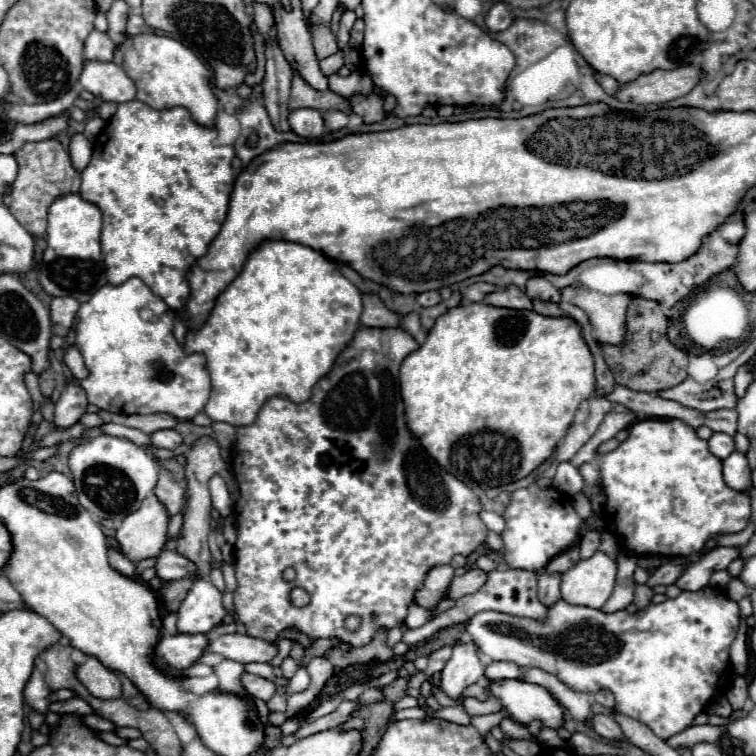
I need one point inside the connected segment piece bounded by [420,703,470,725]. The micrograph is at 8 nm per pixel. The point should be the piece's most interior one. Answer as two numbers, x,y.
457,714

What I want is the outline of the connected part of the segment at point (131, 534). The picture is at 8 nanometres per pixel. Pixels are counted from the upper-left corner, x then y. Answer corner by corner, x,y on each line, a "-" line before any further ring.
156,495
146,497
142,507
136,513
126,515
116,531
120,553
124,553
124,557
128,557
132,563
156,557
166,545
168,521
170,517
158,503

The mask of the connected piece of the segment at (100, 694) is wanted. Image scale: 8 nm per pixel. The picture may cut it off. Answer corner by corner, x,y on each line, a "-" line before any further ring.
86,657
86,661
76,667
76,677
98,699
120,697
118,675
108,667
104,667
96,657

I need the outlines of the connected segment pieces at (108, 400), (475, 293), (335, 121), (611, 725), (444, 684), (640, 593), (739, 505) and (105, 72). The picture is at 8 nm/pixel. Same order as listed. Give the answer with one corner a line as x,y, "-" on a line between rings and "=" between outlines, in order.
132,277
116,287
104,285
86,303
82,303
74,331
76,345
88,369
88,377
78,381
78,385
86,391
88,403
110,413
168,413
178,421
192,421
194,415
204,409
210,397
210,377
204,355
184,355
184,349
174,339
174,317
176,313
138,277
=
472,283
462,291
462,303
464,301
482,301
488,293
492,293
496,287
490,283
=
326,111
324,113
324,121
326,121
326,125
330,127
330,129
342,129
342,127
346,127
348,125
348,115
346,113
342,113
342,111
=
594,715
594,731
596,731
600,737
608,739
608,741
618,741
618,743
624,741
622,729
620,729
620,727
616,725
616,721
614,721
612,717
608,717
608,715
=
460,641
454,645
454,653
442,669
440,689
454,701
462,697
462,691
484,677
484,663
478,647
472,641
=
636,585
636,591
634,591
634,605
638,607
638,611
644,611
650,603
652,603
652,595
654,591
646,585
=
644,419
630,427
630,435
610,453
596,453
606,495
604,517
608,529
634,555
686,557
704,547
714,535
738,533
750,519
750,495
730,489
722,479
722,461
708,451
708,443
684,421
=
84,61
82,73
80,73
80,85
82,89
94,93
102,101
114,101
114,103
126,103
136,97
136,85
134,81
112,61

